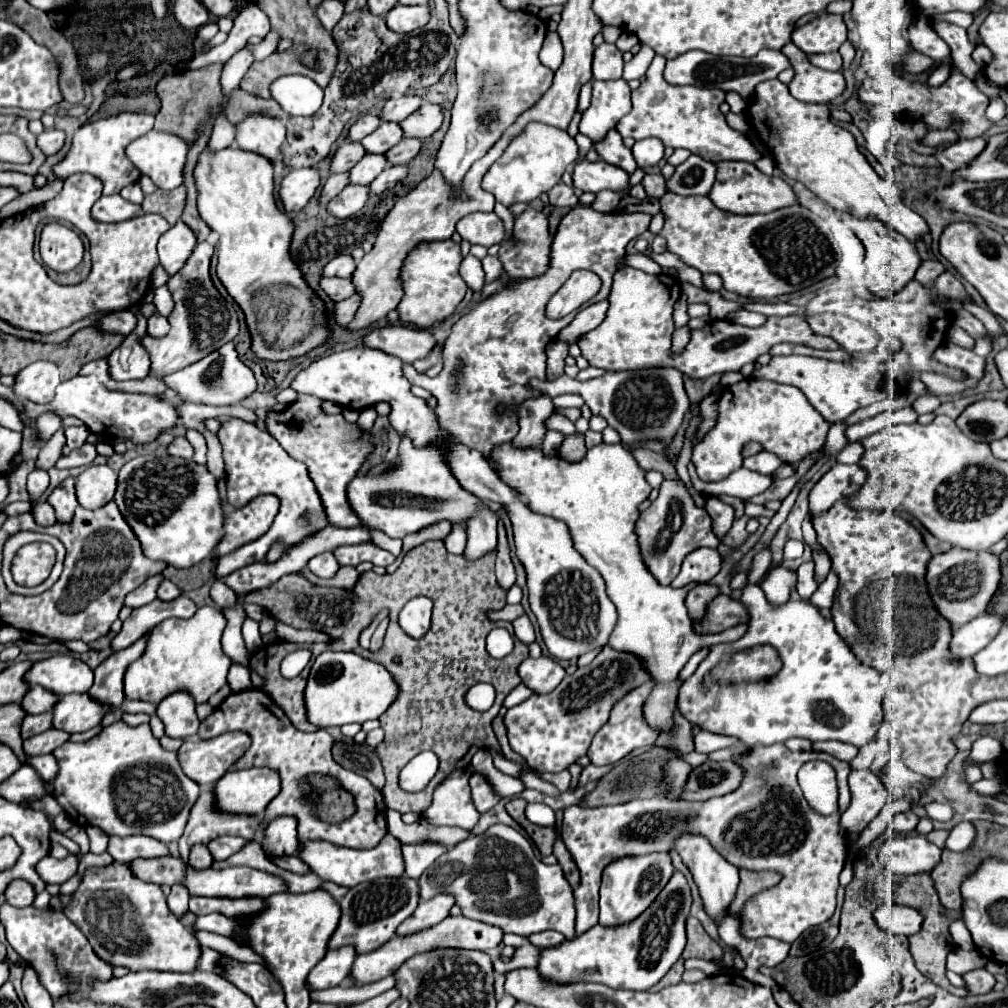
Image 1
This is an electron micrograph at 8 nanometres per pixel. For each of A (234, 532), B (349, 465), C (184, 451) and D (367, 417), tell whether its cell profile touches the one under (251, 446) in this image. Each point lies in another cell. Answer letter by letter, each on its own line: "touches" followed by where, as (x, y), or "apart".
A: touches (263, 533)
B: touches (307, 470)
C: apart
D: apart

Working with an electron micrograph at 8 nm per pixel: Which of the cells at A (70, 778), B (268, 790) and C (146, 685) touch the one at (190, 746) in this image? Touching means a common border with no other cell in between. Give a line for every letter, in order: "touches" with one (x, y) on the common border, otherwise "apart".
A: touches (185, 773)
B: touches (222, 777)
C: apart

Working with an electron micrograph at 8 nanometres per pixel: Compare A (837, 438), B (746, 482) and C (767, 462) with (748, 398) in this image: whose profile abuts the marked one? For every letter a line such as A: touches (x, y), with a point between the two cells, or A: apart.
A: touches (826, 435)
B: touches (711, 480)
C: touches (774, 455)

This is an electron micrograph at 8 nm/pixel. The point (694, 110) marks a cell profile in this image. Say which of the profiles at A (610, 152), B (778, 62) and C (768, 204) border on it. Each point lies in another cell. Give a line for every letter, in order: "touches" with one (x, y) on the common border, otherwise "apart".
A: touches (619, 133)
B: touches (688, 84)
C: touches (735, 160)

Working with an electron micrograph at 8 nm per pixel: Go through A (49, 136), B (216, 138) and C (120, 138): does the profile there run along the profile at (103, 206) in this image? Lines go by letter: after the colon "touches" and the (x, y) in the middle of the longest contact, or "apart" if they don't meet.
A: apart
B: apart
C: touches (110, 194)

